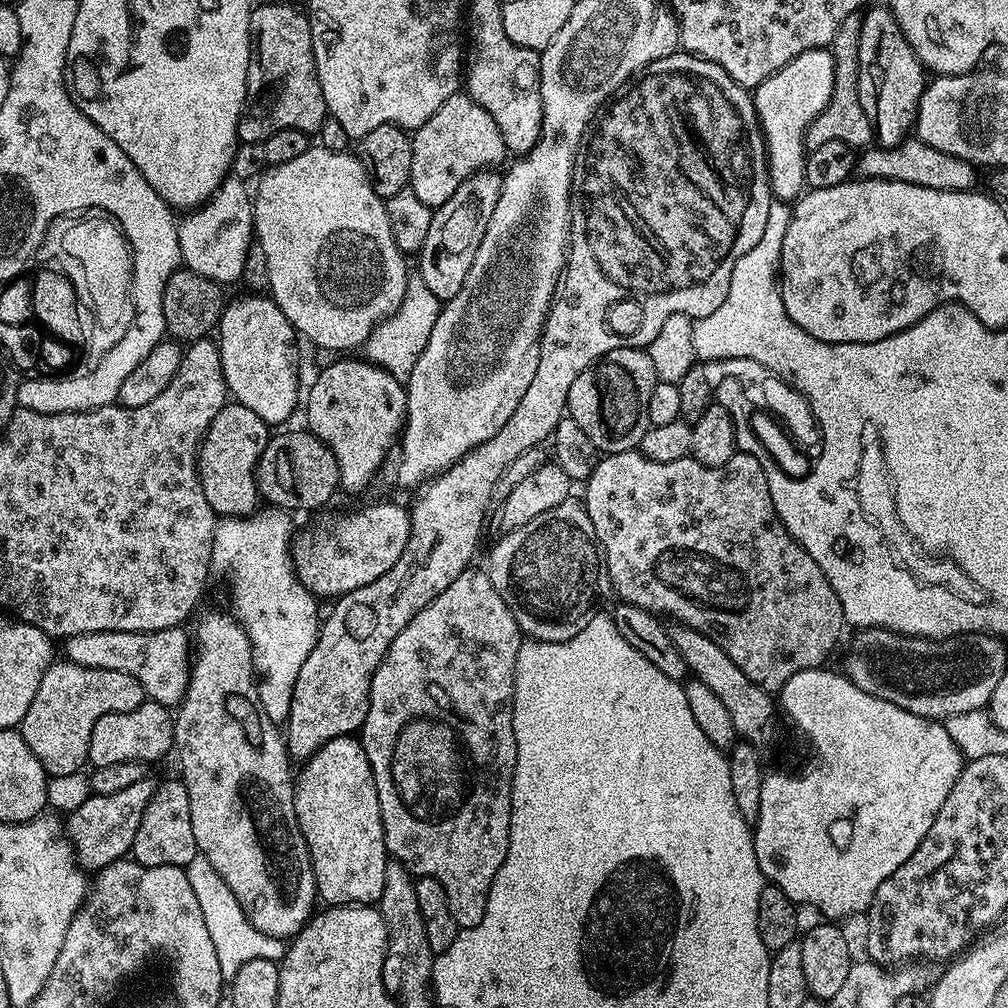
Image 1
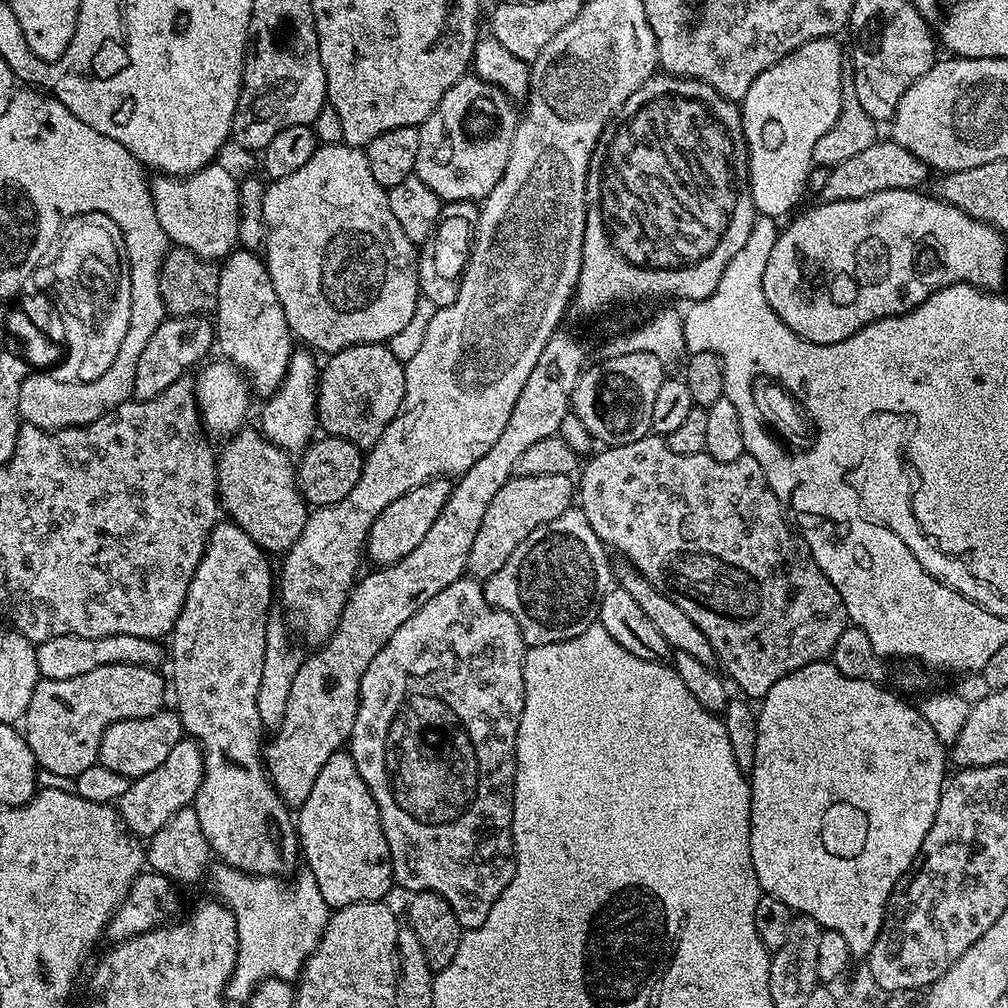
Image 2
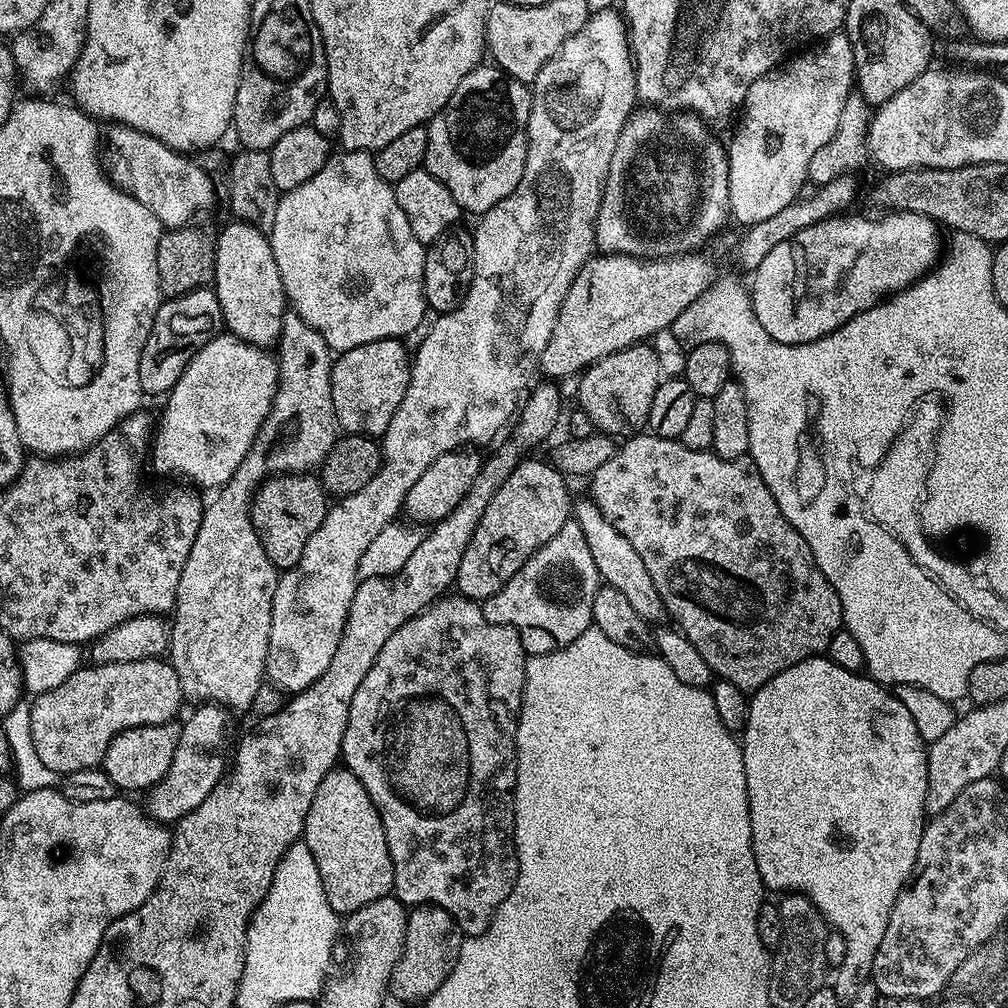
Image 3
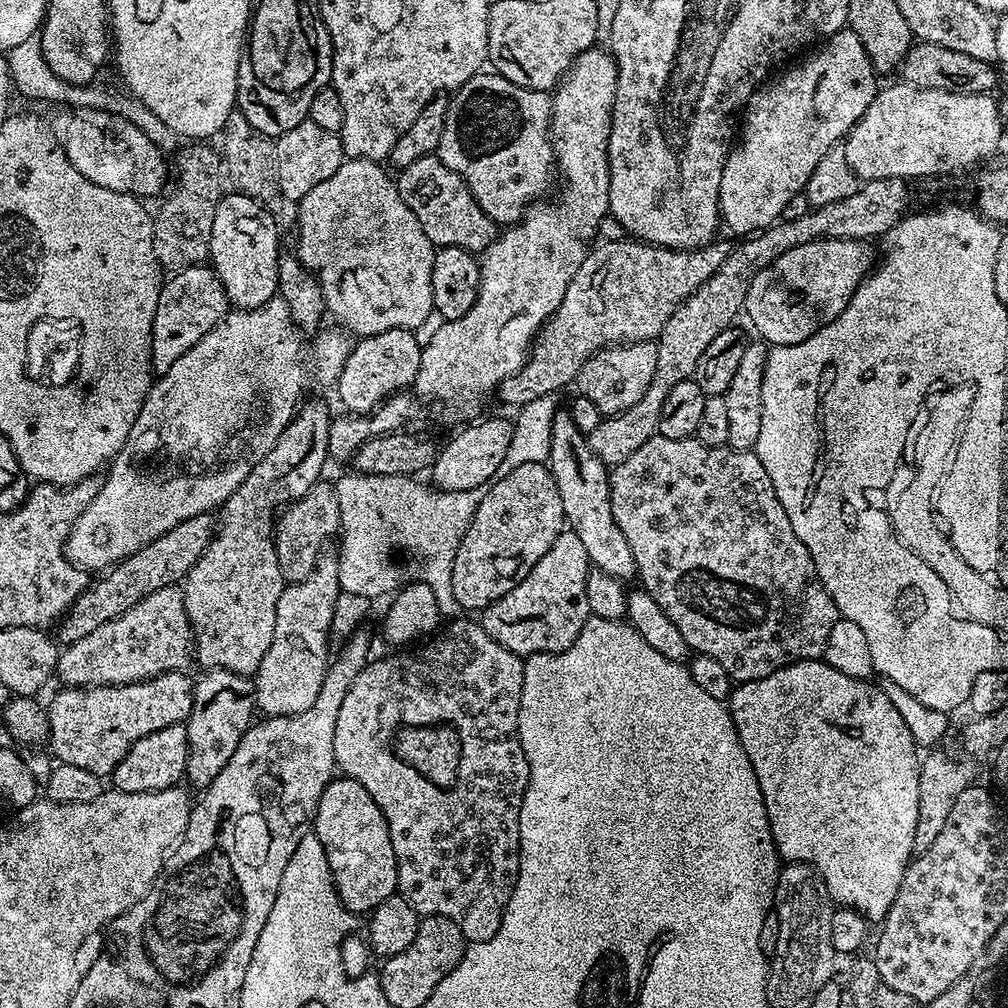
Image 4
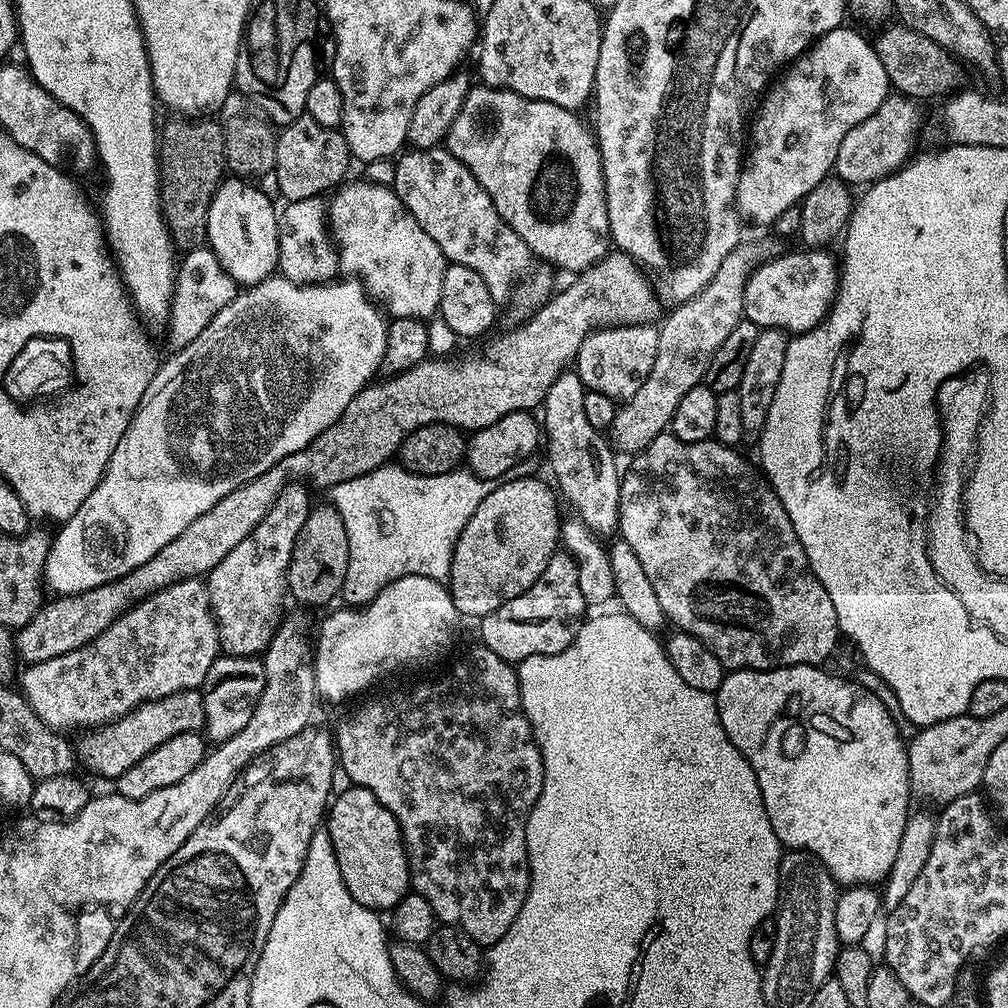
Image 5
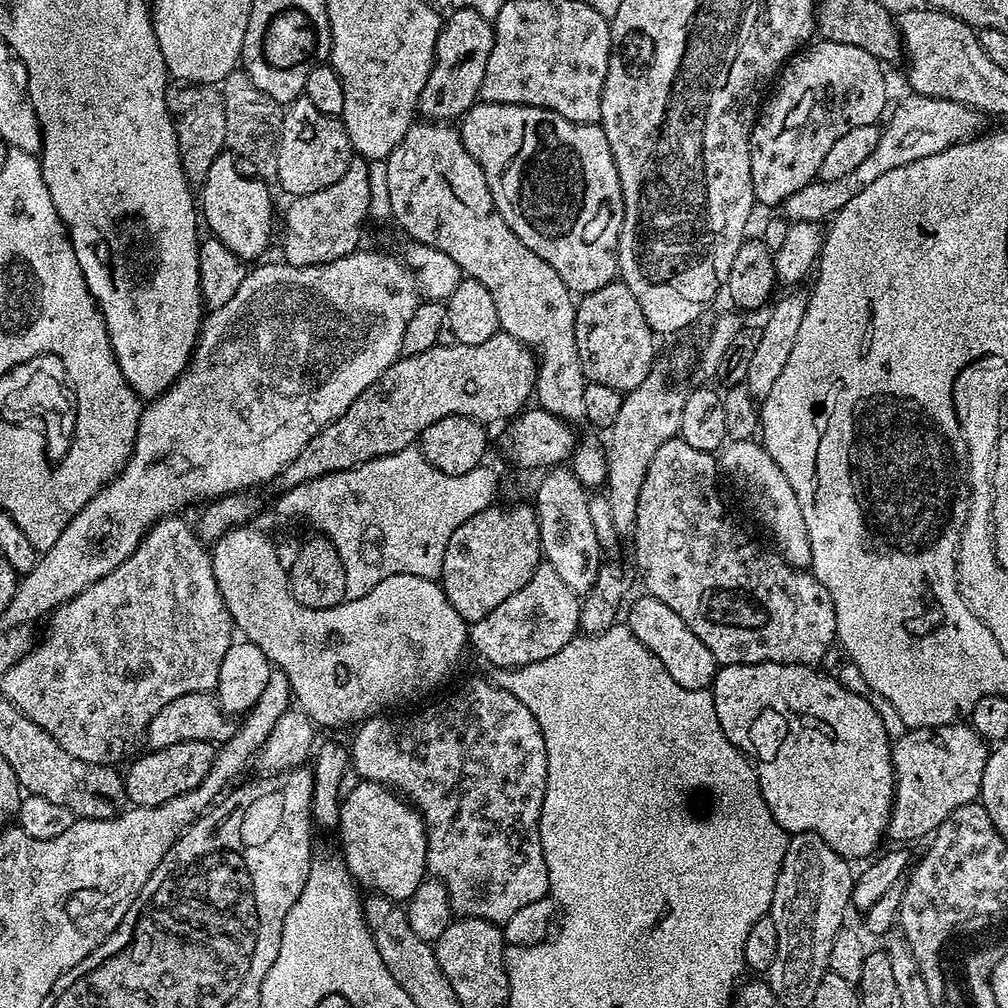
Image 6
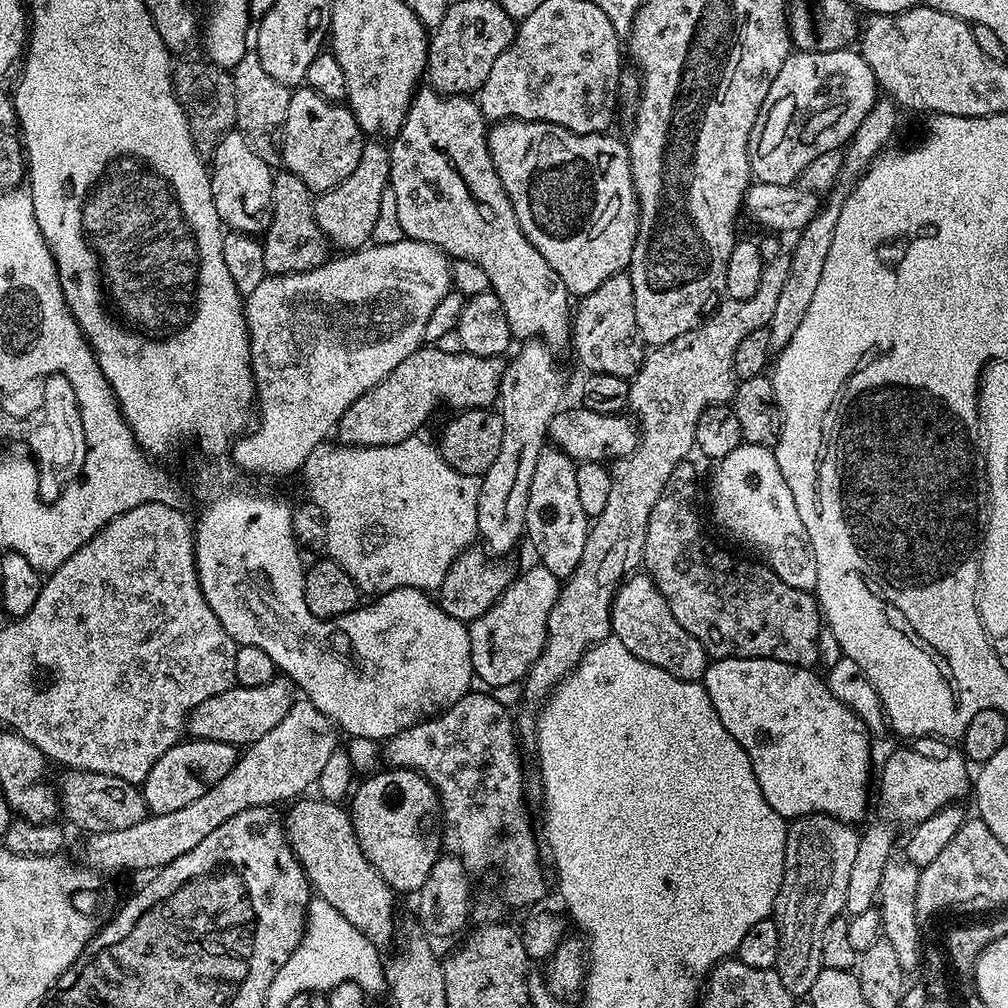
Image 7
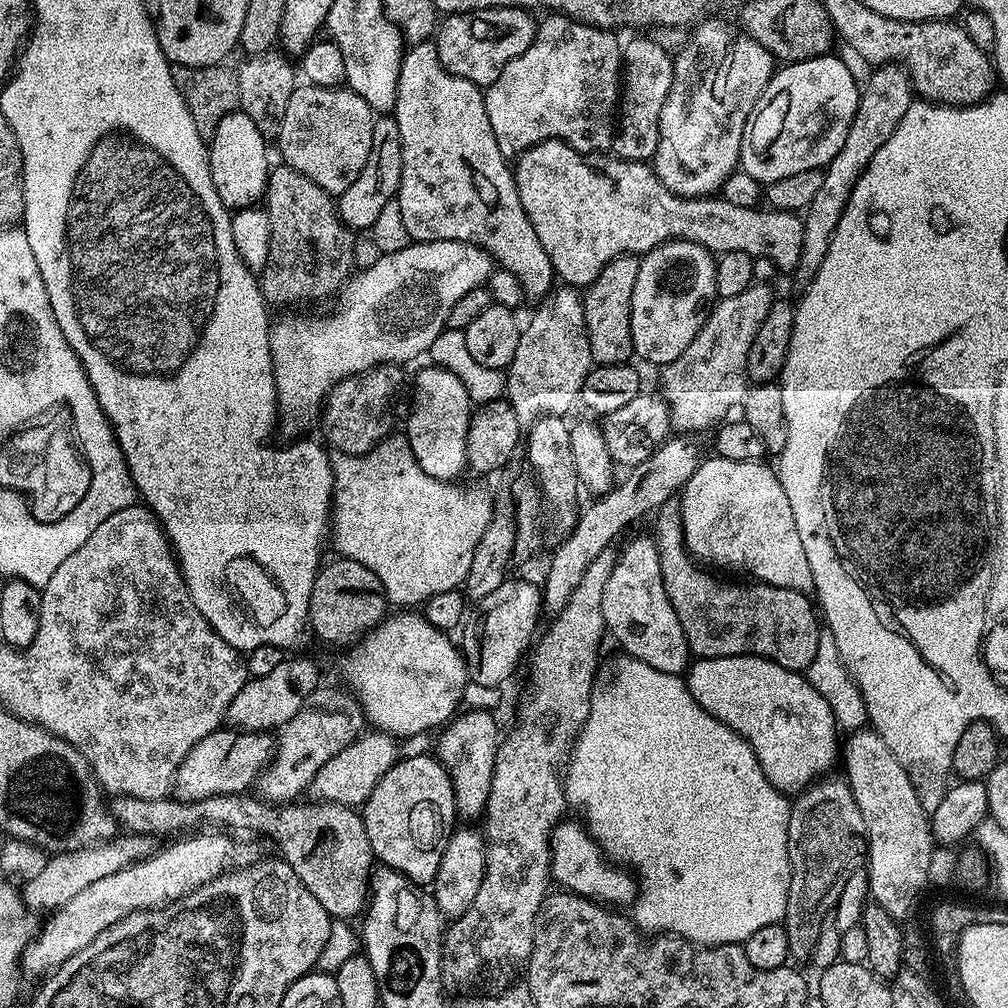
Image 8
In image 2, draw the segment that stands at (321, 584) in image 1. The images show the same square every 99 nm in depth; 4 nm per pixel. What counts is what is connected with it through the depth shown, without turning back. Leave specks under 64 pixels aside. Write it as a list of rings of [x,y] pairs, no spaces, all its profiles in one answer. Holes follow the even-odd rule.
[[[448,478],[431,480],[402,494],[402,498],[394,498],[394,502],[390,502],[390,506],[386,506],[382,514],[378,514],[374,526],[370,526],[366,545],[367,559],[372,559],[373,565],[387,566],[406,558],[406,554],[410,554],[410,550],[414,550],[414,546],[418,546],[418,542],[426,538],[430,526],[434,526],[434,518],[442,514],[442,506],[446,506],[452,486],[453,481]]]

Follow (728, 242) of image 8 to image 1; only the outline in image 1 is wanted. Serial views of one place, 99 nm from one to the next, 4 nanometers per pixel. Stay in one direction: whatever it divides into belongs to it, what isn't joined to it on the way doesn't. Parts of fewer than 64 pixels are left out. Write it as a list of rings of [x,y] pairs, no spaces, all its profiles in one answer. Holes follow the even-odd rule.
[[[467,94],[446,98],[440,109],[429,120],[411,133],[412,157],[408,183],[426,206],[433,210],[442,207],[450,194],[476,172],[496,166],[506,156],[502,130],[490,114]]]

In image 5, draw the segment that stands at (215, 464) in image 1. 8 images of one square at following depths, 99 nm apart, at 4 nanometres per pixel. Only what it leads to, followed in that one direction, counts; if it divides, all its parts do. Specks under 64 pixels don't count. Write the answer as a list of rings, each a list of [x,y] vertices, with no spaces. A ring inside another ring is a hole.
[[[317,503],[298,534],[294,554],[288,567],[287,591],[300,604],[328,604],[340,596],[346,578],[346,566],[350,562],[350,542],[346,538],[346,526],[342,526],[342,514],[331,503]]]

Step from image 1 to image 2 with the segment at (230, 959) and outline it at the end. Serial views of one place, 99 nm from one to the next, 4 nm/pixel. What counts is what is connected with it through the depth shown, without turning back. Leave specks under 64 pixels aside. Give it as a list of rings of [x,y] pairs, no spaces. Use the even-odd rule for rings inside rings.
[[[223,862],[209,867],[206,884],[216,891],[215,899],[232,911],[238,930],[236,965],[226,989],[228,1000],[247,1002],[252,989],[269,976],[295,981],[316,948],[328,925],[330,909],[312,872],[301,871],[296,878],[292,885],[288,885],[275,876],[251,876]]]

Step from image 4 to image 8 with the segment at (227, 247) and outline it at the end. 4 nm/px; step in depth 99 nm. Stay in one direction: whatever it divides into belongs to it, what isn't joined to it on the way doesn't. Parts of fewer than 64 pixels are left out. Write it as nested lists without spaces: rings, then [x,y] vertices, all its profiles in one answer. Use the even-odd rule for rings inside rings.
[[[239,110],[226,114],[222,122],[214,130],[207,141],[208,165],[214,182],[214,190],[218,190],[218,198],[230,210],[251,208],[265,199],[268,190],[268,148],[264,145],[266,136],[261,133],[254,122]]]

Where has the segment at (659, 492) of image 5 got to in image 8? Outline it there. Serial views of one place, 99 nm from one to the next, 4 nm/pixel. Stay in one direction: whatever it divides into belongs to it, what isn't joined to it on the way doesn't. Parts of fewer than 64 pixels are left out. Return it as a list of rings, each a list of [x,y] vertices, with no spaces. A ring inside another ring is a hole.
[[[675,499],[657,508],[654,519],[662,581],[693,657],[761,656],[798,673],[810,667],[818,651],[822,624],[813,601],[805,593],[759,582],[727,584],[711,576],[716,574],[698,566],[688,552],[682,514]]]

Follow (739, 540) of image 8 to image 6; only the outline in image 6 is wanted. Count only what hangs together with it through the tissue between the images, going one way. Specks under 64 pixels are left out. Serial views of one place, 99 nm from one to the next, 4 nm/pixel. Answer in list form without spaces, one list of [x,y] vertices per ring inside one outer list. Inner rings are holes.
[[[733,440],[725,443],[718,456],[721,469],[744,491],[750,507],[762,523],[768,524],[772,536],[776,539],[775,551],[783,556],[785,562],[795,568],[807,569],[812,562],[809,548],[809,535],[805,532],[802,512],[798,510],[798,500],[794,498],[794,490],[786,482],[786,476],[778,470],[774,458],[764,448],[763,443],[751,440]]]

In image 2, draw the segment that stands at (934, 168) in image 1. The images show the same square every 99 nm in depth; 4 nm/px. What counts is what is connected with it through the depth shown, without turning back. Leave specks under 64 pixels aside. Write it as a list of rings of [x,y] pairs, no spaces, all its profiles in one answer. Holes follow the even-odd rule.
[[[880,138],[876,143],[866,146],[866,150],[854,154],[854,158],[846,158],[846,162],[833,166],[826,178],[826,186],[822,186],[818,196],[821,201],[838,202],[866,198],[866,194],[878,194],[882,190],[916,190],[928,175],[928,165],[910,154],[910,150],[891,138]]]

